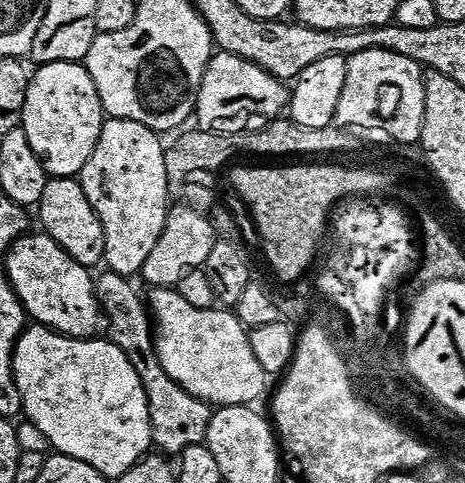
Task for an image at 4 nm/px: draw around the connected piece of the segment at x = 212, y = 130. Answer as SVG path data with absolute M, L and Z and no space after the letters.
M217 52L207 64L207 68L203 72L203 80L199 84L195 126L196 129L208 134L232 134L238 130L250 129L251 123L257 128L264 127L270 120L280 119L286 110L287 86L282 79L259 68L251 60Z

